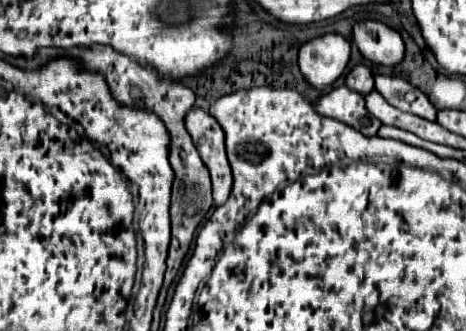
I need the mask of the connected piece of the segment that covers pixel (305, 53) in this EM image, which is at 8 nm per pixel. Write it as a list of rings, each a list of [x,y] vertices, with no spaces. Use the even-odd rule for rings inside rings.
[[[326,34],[300,48],[298,66],[306,82],[316,90],[332,86],[350,62],[350,42],[340,34]]]

